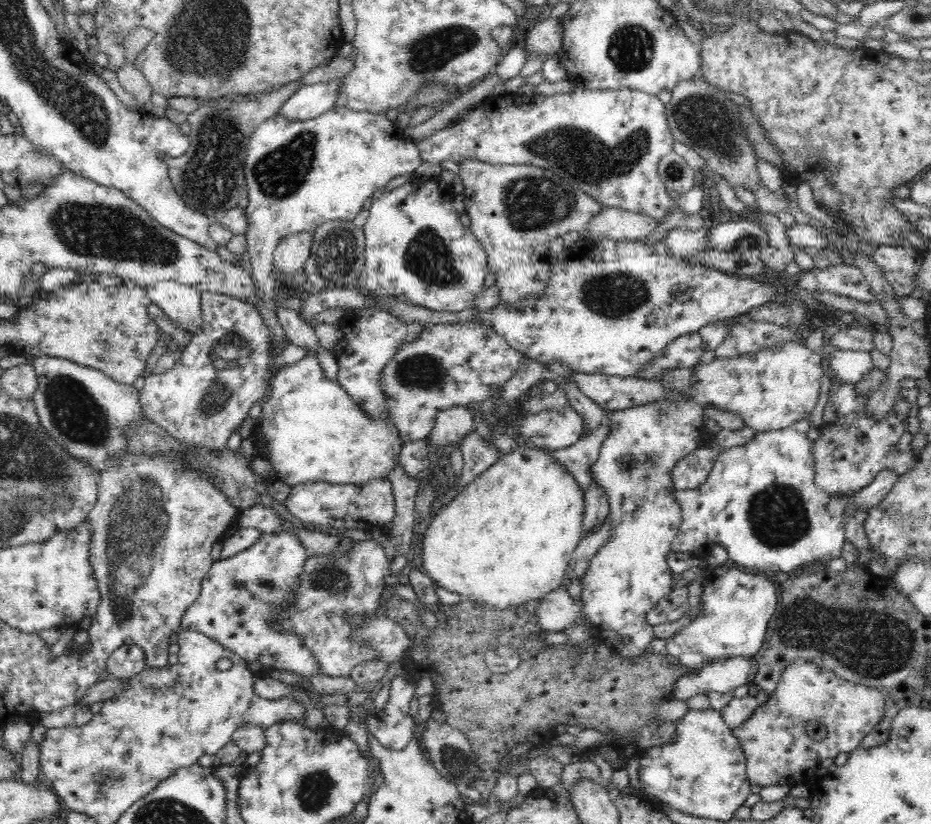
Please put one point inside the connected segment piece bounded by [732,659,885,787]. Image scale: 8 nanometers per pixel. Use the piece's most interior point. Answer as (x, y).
(778, 750)

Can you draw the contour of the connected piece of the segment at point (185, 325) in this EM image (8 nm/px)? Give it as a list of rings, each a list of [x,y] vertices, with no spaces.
[[[166,280],[150,285],[147,295],[151,302],[164,311],[164,314],[177,322],[191,337],[202,328],[201,292],[199,287]]]

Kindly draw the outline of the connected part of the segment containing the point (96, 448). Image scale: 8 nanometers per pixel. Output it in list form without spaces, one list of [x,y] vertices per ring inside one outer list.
[[[38,356],[32,365],[38,373],[38,388],[32,399],[41,427],[56,444],[62,445],[62,449],[66,450],[68,455],[88,463],[102,478],[106,464],[111,459],[124,459],[128,456],[126,432],[138,418],[145,417],[140,405],[139,391],[133,385],[116,382],[100,370],[80,366],[65,358]]]

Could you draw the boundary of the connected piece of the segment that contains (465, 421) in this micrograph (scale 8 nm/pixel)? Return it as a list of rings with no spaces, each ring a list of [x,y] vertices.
[[[452,406],[448,410],[440,410],[434,428],[426,438],[432,452],[448,444],[460,443],[462,436],[473,430],[472,417],[470,409],[464,406]]]

